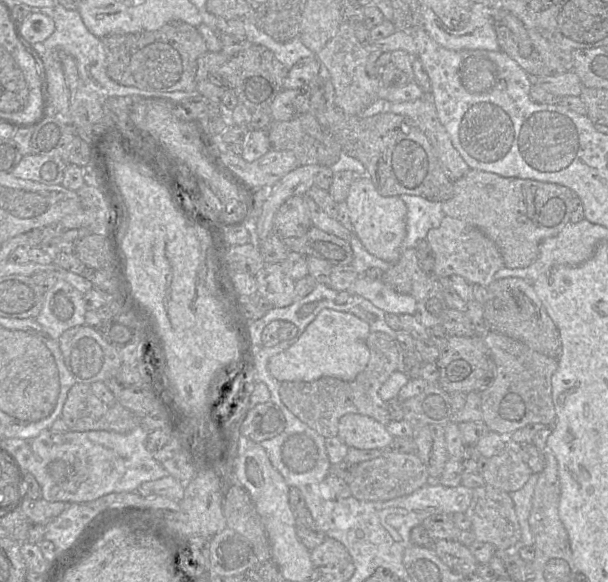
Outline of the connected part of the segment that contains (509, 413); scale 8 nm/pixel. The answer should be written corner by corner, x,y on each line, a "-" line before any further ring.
489,331
483,341
490,349
495,364
493,382
480,392
482,421
488,430
509,437
529,424
553,424
556,413
552,401
551,378
557,370
558,360
495,331

